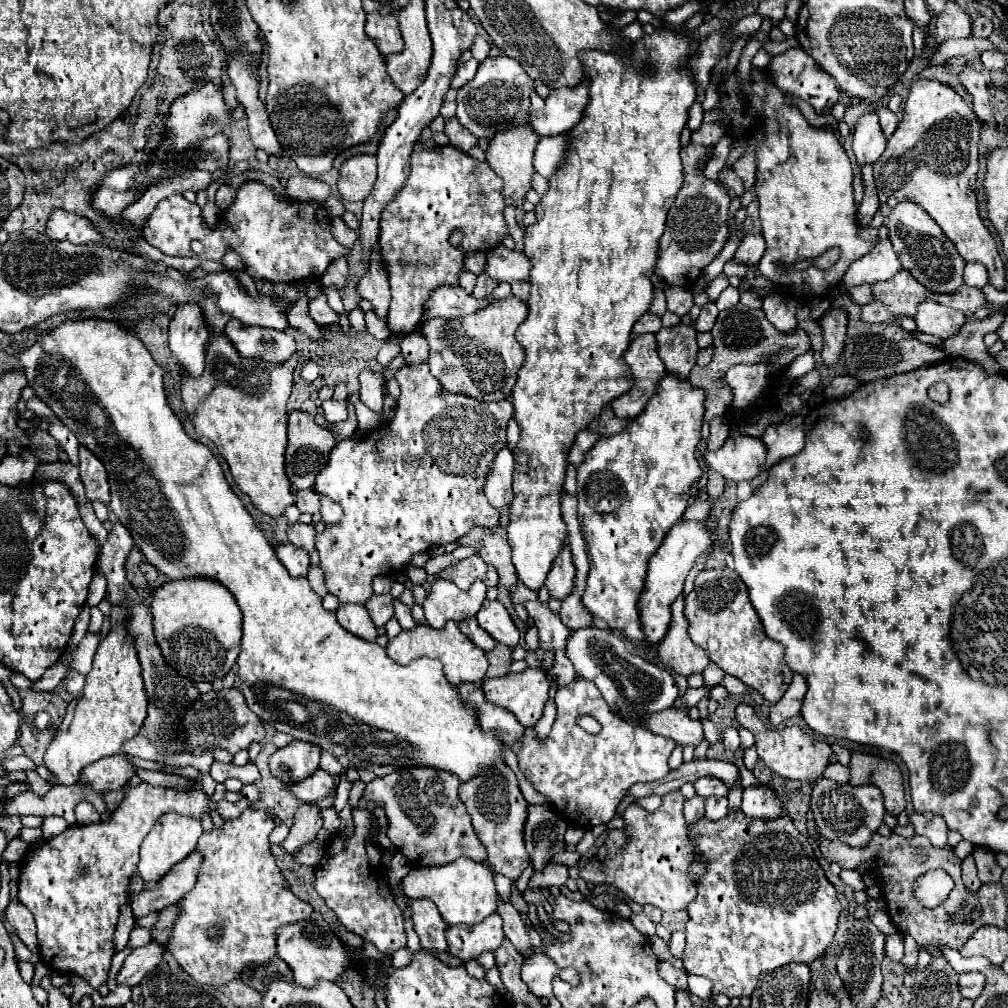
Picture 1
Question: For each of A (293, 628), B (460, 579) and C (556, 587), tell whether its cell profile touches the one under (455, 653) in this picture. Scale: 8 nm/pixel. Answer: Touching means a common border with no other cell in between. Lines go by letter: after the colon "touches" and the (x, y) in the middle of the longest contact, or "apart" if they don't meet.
A: touches (417, 658)
B: apart
C: apart

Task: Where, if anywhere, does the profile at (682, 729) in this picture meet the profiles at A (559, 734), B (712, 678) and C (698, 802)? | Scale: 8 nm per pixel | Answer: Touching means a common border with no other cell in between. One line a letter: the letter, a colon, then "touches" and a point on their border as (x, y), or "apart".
A: touches (663, 736)
B: apart
C: apart

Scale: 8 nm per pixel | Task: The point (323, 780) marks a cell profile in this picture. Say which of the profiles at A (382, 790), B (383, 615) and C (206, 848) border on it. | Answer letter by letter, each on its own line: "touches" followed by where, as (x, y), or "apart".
A: apart
B: apart
C: apart

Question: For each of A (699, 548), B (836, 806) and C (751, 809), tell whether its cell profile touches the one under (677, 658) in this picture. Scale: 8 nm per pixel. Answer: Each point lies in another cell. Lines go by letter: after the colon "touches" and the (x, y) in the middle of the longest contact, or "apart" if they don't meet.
A: touches (671, 618)
B: apart
C: apart

